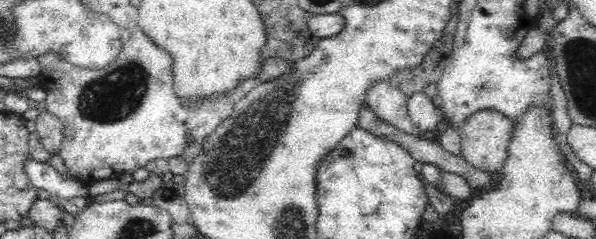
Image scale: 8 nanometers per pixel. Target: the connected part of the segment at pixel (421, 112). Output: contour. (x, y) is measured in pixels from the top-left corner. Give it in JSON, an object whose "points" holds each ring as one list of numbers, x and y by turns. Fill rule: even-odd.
{"points":[[415,92,409,96,407,110,413,125,423,135,433,134,442,128,440,109,433,105,425,92]]}

